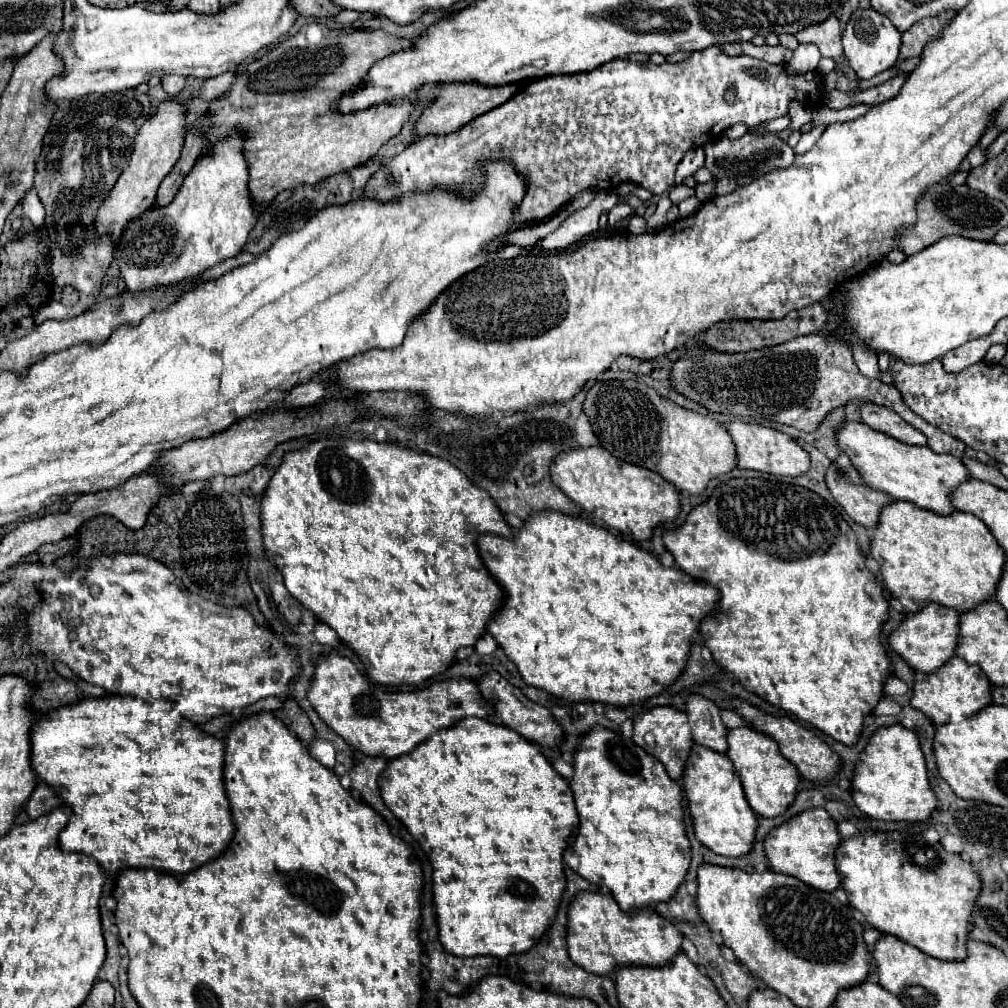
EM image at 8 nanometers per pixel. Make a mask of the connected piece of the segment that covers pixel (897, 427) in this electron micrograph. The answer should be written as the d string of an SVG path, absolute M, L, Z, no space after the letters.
M862 402L858 406L860 418L864 424L872 426L878 432L884 432L904 444L926 444L926 438L914 430L910 424L906 424L894 410L878 406L878 404L870 404L870 402Z

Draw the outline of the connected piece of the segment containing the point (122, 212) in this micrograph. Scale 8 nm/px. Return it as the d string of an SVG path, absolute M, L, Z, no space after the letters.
M172 98L172 100L160 102L156 112L140 126L140 130L136 134L132 156L130 156L130 164L120 174L118 182L114 184L112 192L106 196L106 200L102 202L102 206L98 208L98 214L96 214L98 230L112 232L114 242L120 240L124 226L132 218L140 216L150 204L154 204L160 182L164 180L164 176L172 170L172 166L180 158L180 150L184 146L184 136L186 136L186 116L188 116L188 108L180 100Z

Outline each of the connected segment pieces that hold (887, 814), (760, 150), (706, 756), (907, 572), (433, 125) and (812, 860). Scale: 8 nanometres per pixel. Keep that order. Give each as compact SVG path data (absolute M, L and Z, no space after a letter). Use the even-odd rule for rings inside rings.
M900 724L878 728L856 760L850 794L858 810L868 818L908 822L928 820L930 812L936 808L936 798L928 784L926 764L916 734Z
M750 128L742 138L736 138L736 140L722 136L720 140L708 144L704 152L706 152L704 166L710 170L710 174L716 180L732 178L738 186L748 186L754 180L762 178L762 174L790 166L796 156L794 150L788 146L788 142L782 140L776 132L756 132L754 128Z
M694 744L684 766L682 782L686 788L694 836L712 852L722 856L744 856L750 852L756 832L756 814L746 802L740 778L726 754Z
M894 500L882 508L878 526L872 530L870 536L870 556L880 564L884 586L908 612L918 612L930 602L956 608L958 612L976 608L980 602L994 596L994 586L998 584L1006 562L1004 550L998 546L986 524L974 514L952 510L952 514L942 516L900 500Z
M454 82L454 84L446 84L436 102L430 104L422 118L416 122L416 134L418 136L426 136L426 134L450 134L458 128L462 128L464 124L468 124L470 120L474 120L476 116L504 104L510 96L514 96L518 92L518 84L504 84L504 86L484 86L484 84L460 84L460 82Z
M810 808L790 818L790 822L772 828L764 838L764 852L774 872L794 876L808 886L816 886L816 890L832 892L840 886L840 876L834 868L834 850L838 842L840 836L836 832L836 822L830 818L830 814L824 808Z

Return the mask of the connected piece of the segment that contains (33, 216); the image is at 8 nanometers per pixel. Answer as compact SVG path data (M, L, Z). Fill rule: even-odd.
M34 188L26 190L26 196L22 196L22 202L20 202L20 210L22 210L22 216L28 218L36 228L40 228L45 221L45 208L36 194Z

